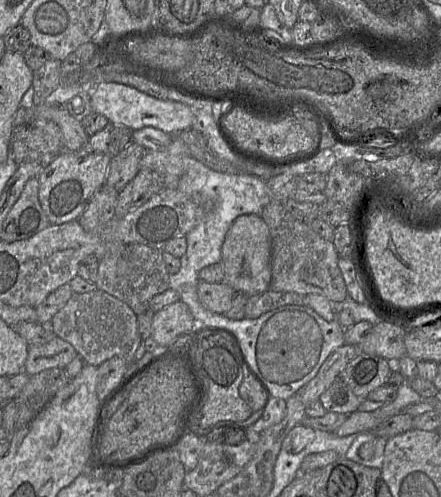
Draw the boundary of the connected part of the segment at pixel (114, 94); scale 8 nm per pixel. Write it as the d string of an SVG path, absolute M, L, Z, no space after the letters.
M97 83L91 88L90 102L93 112L102 114L112 124L124 125L132 131L144 127L154 127L167 134L177 135L192 128L196 121L196 111L186 104L168 99L158 99L121 83Z

